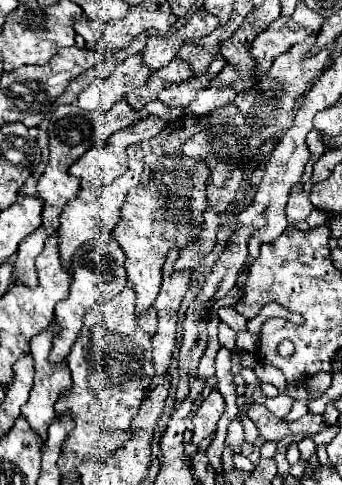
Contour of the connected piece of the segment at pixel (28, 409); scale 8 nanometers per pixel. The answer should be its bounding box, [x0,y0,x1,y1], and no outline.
[21,329,71,445]

